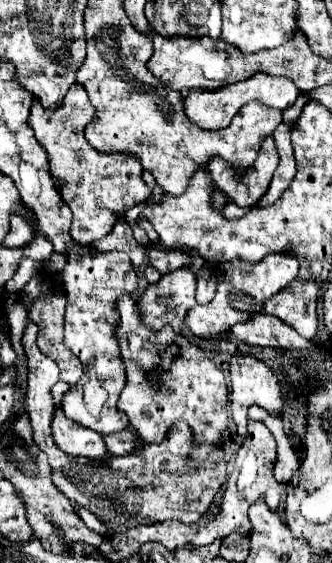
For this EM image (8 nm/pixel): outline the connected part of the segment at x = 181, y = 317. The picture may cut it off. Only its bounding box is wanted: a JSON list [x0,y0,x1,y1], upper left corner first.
[137,269,197,333]

